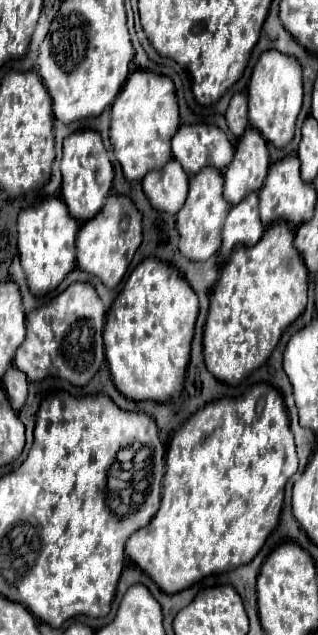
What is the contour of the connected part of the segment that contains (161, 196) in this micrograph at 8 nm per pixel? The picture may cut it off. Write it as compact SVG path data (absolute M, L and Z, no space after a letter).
M169 159L163 169L153 169L143 177L143 191L153 207L167 213L177 213L187 195L189 177L183 167Z

